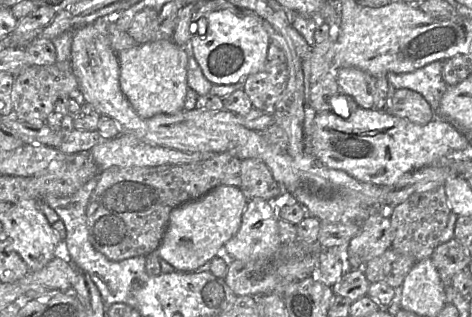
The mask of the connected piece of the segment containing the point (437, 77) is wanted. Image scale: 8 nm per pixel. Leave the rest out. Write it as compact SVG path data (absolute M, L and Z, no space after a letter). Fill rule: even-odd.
M434 61L416 70L406 73L387 73L389 82L394 88L408 88L420 93L439 115L440 100L448 89L442 77L444 61Z

